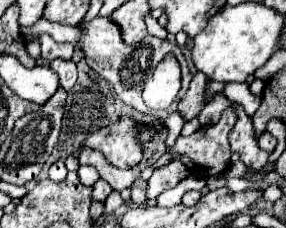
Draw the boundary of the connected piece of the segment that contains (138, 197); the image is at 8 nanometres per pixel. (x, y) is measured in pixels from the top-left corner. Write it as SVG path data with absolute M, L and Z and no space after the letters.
M140 176L132 182L132 186L130 186L130 190L132 190L132 202L134 204L144 204L146 200L148 200L148 196L146 196L146 180L142 180Z

